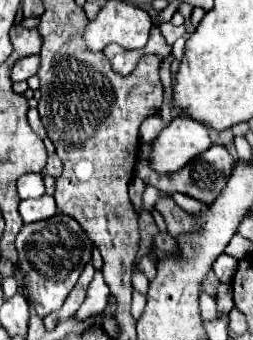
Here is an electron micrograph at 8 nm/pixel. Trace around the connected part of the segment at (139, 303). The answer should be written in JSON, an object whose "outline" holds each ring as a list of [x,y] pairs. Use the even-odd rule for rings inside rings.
{"outline":[[[133,291],[133,307],[131,307],[131,315],[133,315],[135,319],[141,317],[143,309],[145,309],[145,303],[147,303],[145,295],[141,295],[139,291]]]}

